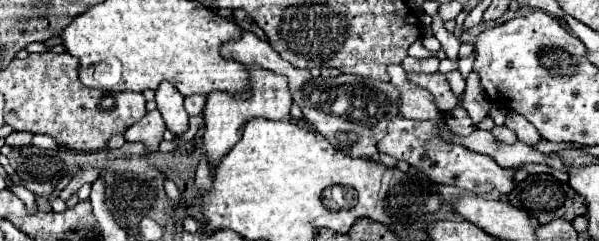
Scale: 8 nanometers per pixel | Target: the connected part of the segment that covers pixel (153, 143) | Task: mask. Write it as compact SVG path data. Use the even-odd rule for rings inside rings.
M149 111L141 121L133 123L127 131L125 131L125 141L143 141L147 145L149 151L155 151L159 147L159 143L163 141L163 133L165 133L165 123L161 113Z

